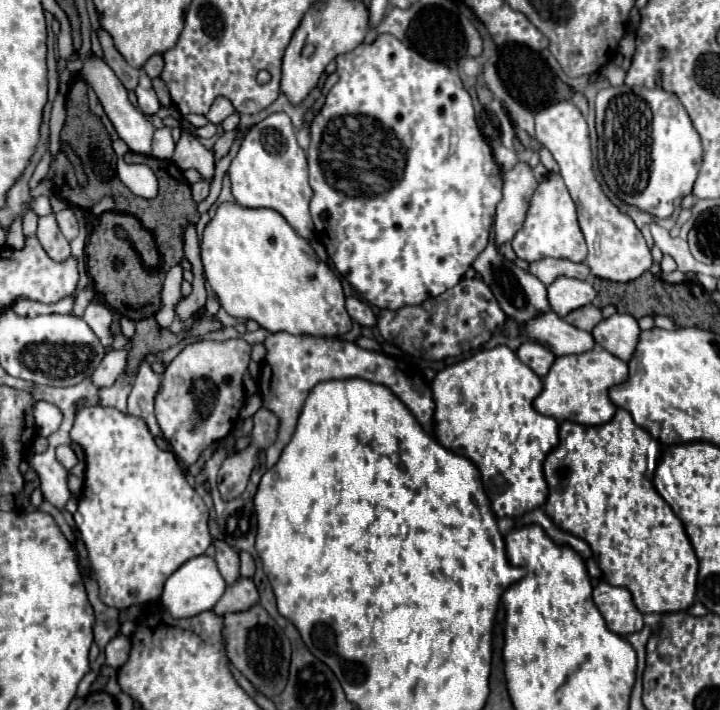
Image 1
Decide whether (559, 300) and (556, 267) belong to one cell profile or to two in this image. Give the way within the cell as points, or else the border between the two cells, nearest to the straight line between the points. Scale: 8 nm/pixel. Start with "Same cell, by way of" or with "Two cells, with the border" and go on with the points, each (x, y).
Two cells, with the border (546, 286), (553, 283), (553, 281), (555, 281), (557, 277), (562, 276), (580, 279), (581, 281), (591, 280)

